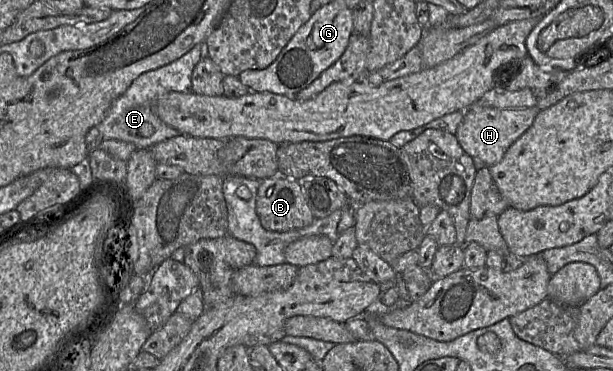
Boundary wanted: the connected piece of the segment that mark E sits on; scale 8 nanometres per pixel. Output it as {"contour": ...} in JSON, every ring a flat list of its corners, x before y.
{"contour":[[201,44,195,45,190,51,177,60,141,74,129,88,118,97,104,119,96,126,103,140,121,140,133,143,137,149,149,149,165,140,181,135,175,128,164,123,156,114,158,100,169,92,192,92,192,72,201,60]]}

